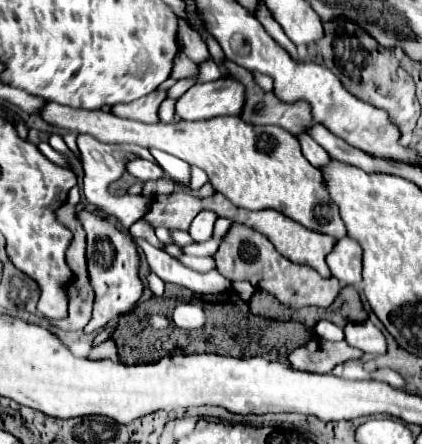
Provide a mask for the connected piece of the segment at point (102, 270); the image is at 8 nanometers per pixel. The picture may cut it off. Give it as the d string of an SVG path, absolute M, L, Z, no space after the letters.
M84 209L84 211L78 213L78 219L84 225L84 231L88 235L86 257L88 257L88 271L90 271L92 287L94 287L94 293L96 293L94 313L92 313L90 323L84 329L86 333L92 333L92 331L102 329L110 319L130 311L136 305L136 301L140 299L140 295L142 295L142 281L140 281L140 275L138 275L140 259L138 259L138 251L136 251L136 245L134 245L132 237L124 235L104 215L98 215L98 213L92 213L92 211Z

